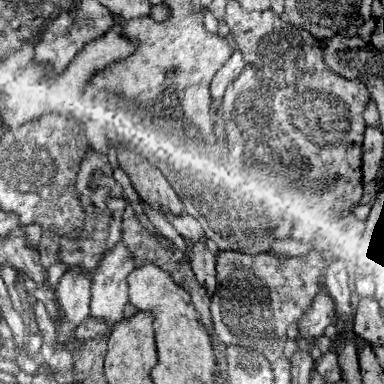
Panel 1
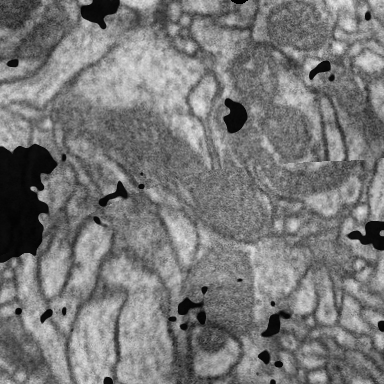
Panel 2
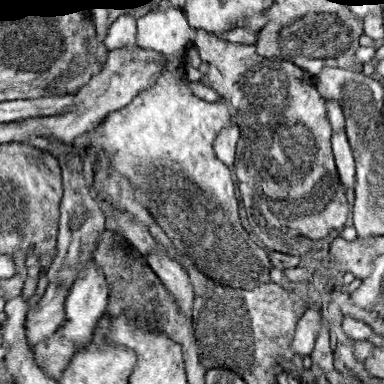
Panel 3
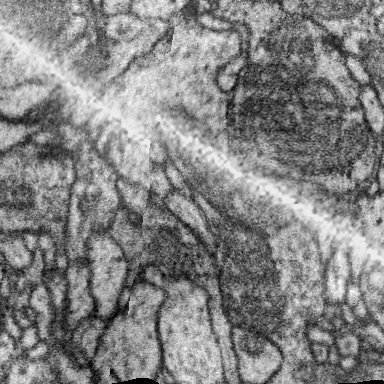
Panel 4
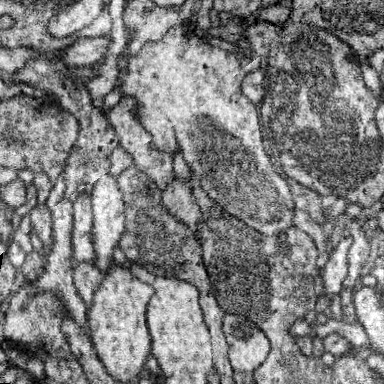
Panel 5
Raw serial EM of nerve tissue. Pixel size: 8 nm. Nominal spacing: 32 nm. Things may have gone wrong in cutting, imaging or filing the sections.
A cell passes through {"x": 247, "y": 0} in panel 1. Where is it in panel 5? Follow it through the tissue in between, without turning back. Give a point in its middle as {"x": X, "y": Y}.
{"x": 278, "y": 16}

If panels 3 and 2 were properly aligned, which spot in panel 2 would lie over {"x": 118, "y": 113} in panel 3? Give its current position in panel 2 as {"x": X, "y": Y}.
{"x": 90, "y": 70}

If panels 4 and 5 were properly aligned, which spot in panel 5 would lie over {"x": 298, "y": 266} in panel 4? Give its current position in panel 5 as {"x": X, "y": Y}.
{"x": 294, "y": 261}

